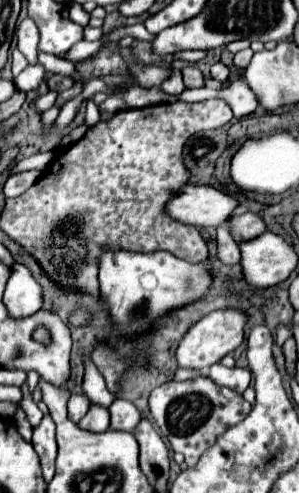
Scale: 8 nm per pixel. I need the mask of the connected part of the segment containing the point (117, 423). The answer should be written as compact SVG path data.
M114 399L108 411L110 411L110 429L132 431L140 421L140 411L126 399Z

